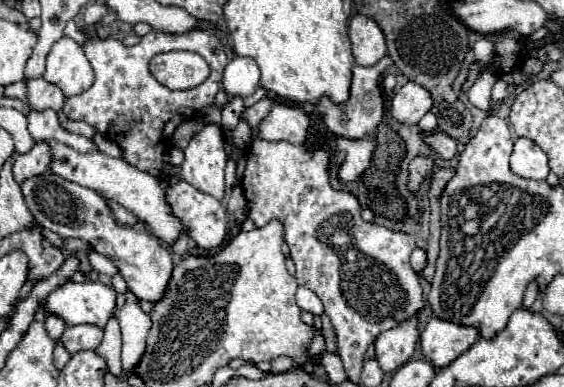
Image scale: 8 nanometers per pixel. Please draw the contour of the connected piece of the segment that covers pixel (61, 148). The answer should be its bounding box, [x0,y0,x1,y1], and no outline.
[27,110,187,244]

